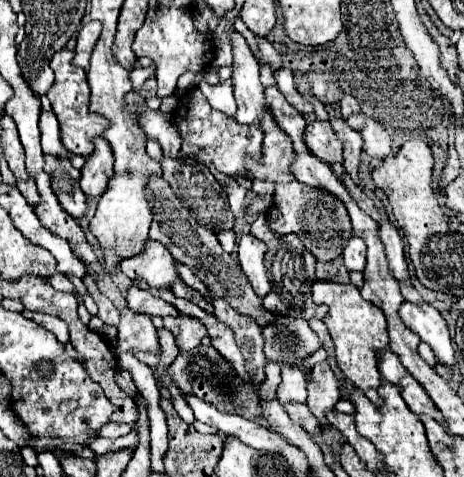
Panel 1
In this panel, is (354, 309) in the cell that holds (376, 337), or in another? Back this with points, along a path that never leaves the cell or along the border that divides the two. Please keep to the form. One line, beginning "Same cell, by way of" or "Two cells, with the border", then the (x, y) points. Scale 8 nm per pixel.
Same cell, by way of (365, 324)

